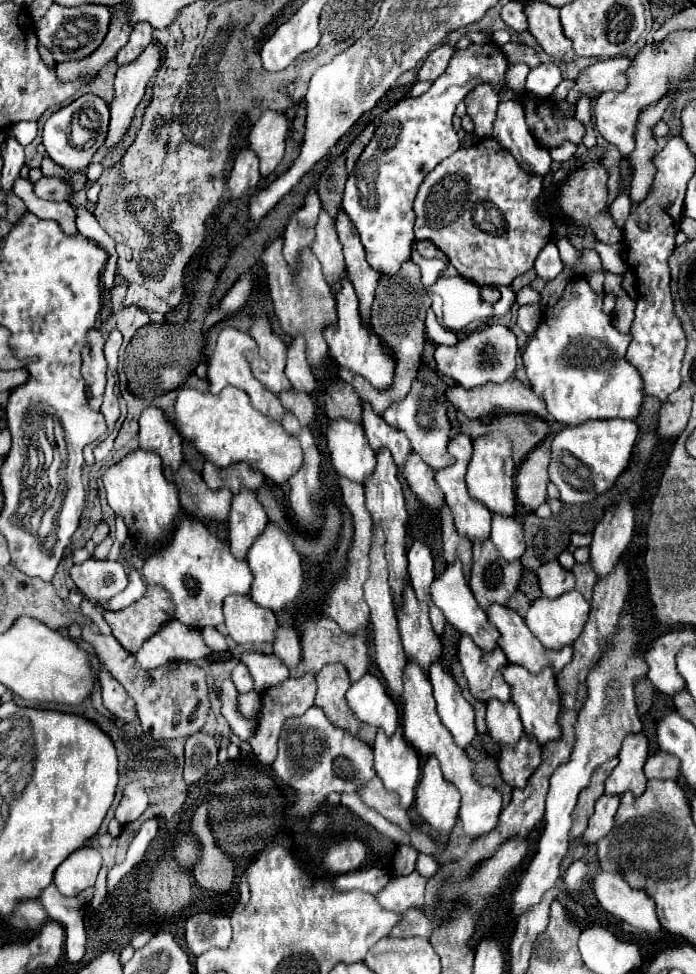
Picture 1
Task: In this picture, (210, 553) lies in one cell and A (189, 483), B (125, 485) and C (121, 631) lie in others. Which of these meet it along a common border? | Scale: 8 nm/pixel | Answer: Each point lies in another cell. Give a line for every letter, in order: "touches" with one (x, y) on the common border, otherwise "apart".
A: touches (192, 515)
B: touches (174, 526)
C: touches (168, 594)

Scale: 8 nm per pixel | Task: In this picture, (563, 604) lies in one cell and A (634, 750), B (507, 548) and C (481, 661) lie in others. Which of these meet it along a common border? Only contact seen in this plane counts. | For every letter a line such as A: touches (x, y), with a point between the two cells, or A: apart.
A: apart
B: apart
C: apart

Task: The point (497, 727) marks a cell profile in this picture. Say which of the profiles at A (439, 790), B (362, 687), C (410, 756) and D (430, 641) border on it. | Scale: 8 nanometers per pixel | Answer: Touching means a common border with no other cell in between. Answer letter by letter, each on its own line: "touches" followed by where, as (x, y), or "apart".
A: apart
B: apart
C: apart
D: apart

